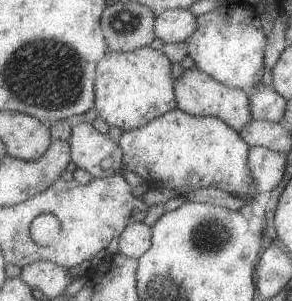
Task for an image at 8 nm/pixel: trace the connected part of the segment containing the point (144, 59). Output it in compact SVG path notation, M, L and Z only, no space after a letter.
M149 46L131 52L109 51L97 69L95 109L98 115L108 125L126 131L142 127L178 108L172 63L168 54Z

